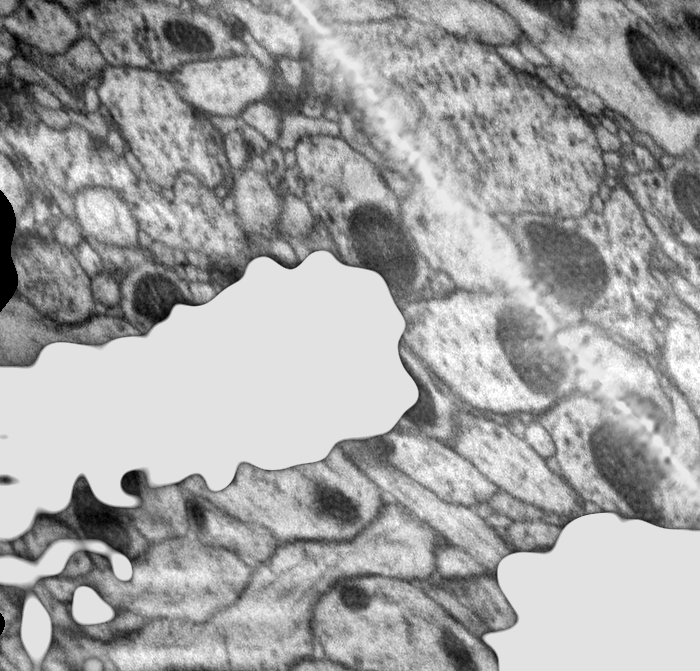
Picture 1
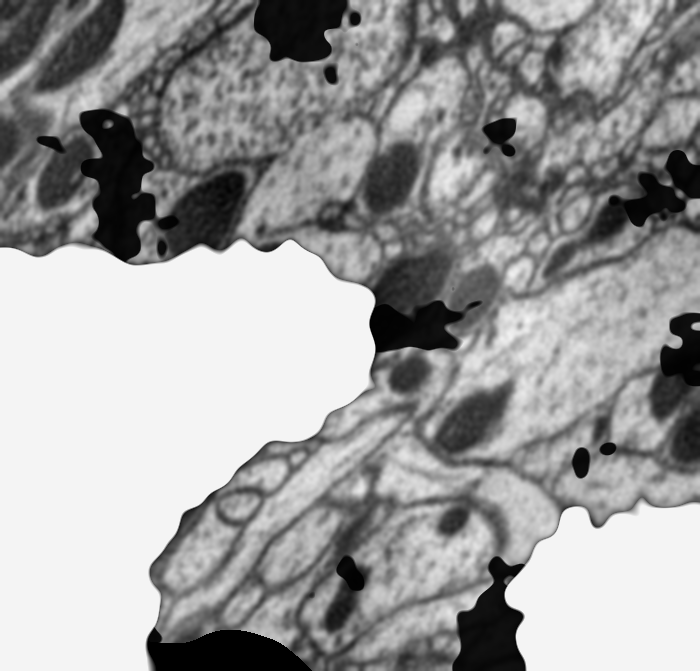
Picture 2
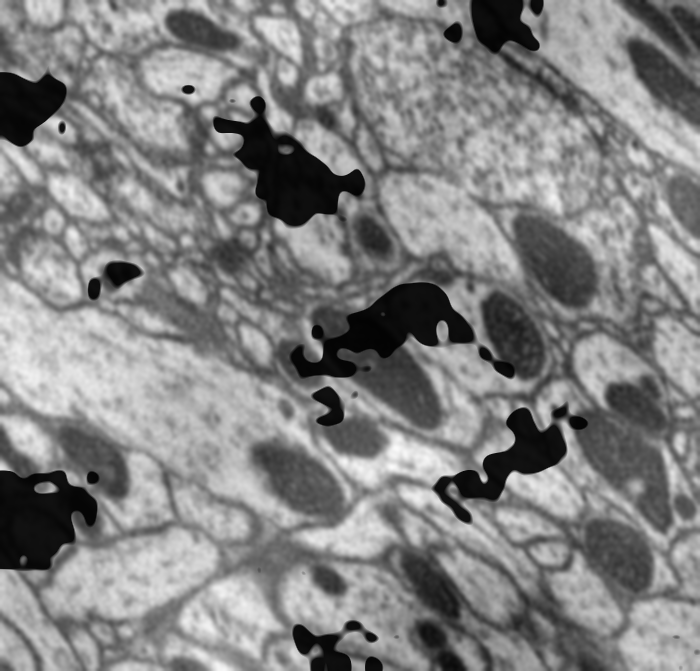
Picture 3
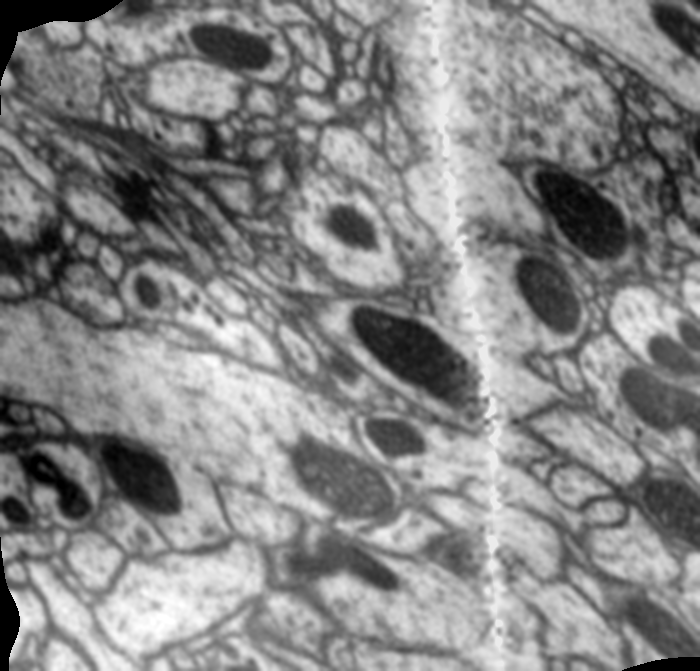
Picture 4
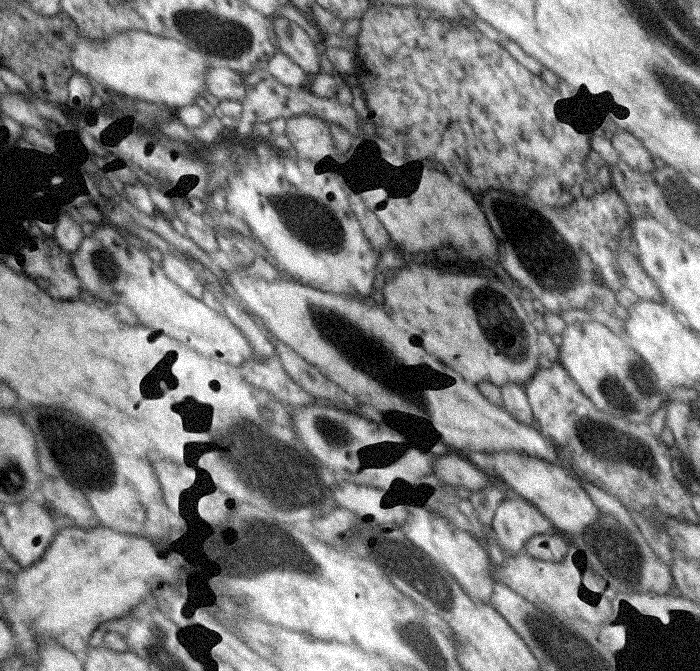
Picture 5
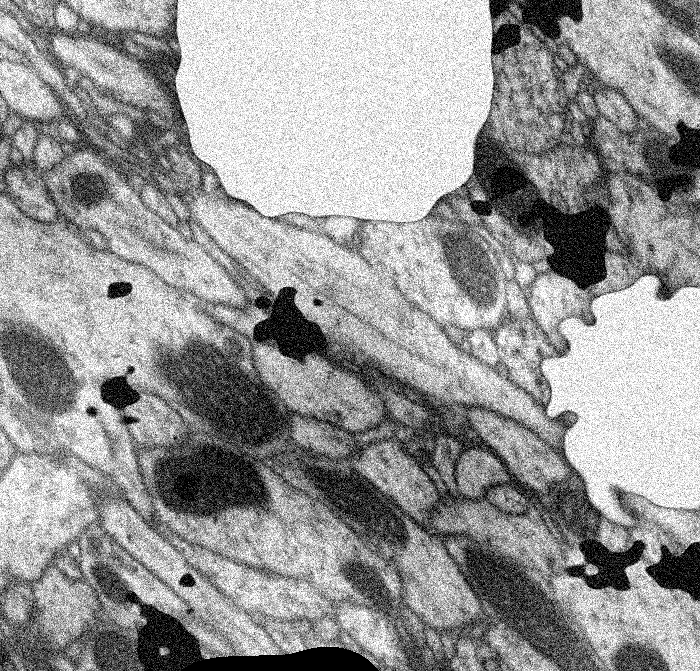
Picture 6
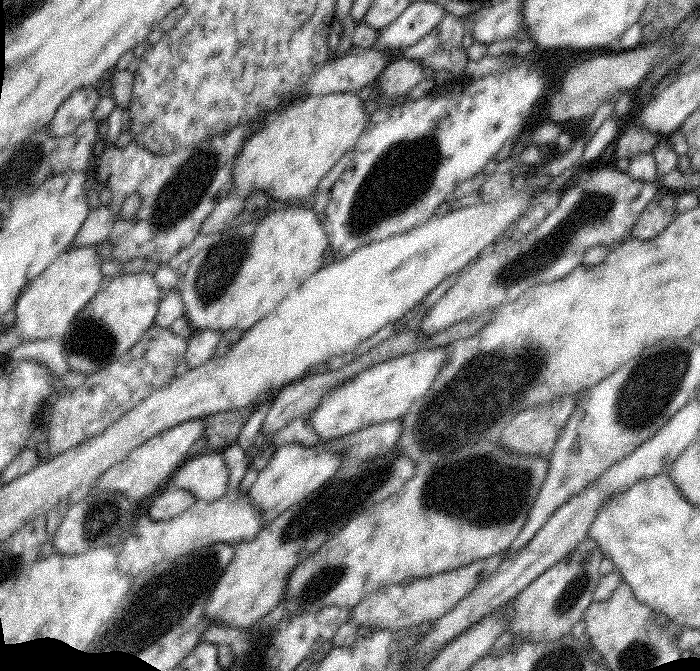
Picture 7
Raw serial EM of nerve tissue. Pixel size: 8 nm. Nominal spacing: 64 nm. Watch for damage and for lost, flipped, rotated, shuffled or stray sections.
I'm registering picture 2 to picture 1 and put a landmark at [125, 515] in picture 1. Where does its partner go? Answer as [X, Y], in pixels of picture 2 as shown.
[665, 427]

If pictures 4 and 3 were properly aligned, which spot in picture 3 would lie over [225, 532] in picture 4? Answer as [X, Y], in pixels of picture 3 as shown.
[166, 517]

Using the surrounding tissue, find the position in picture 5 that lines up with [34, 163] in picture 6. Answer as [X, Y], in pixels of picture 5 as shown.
[52, 239]

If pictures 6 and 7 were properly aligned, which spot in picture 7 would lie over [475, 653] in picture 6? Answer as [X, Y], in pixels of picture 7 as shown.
[196, 661]

